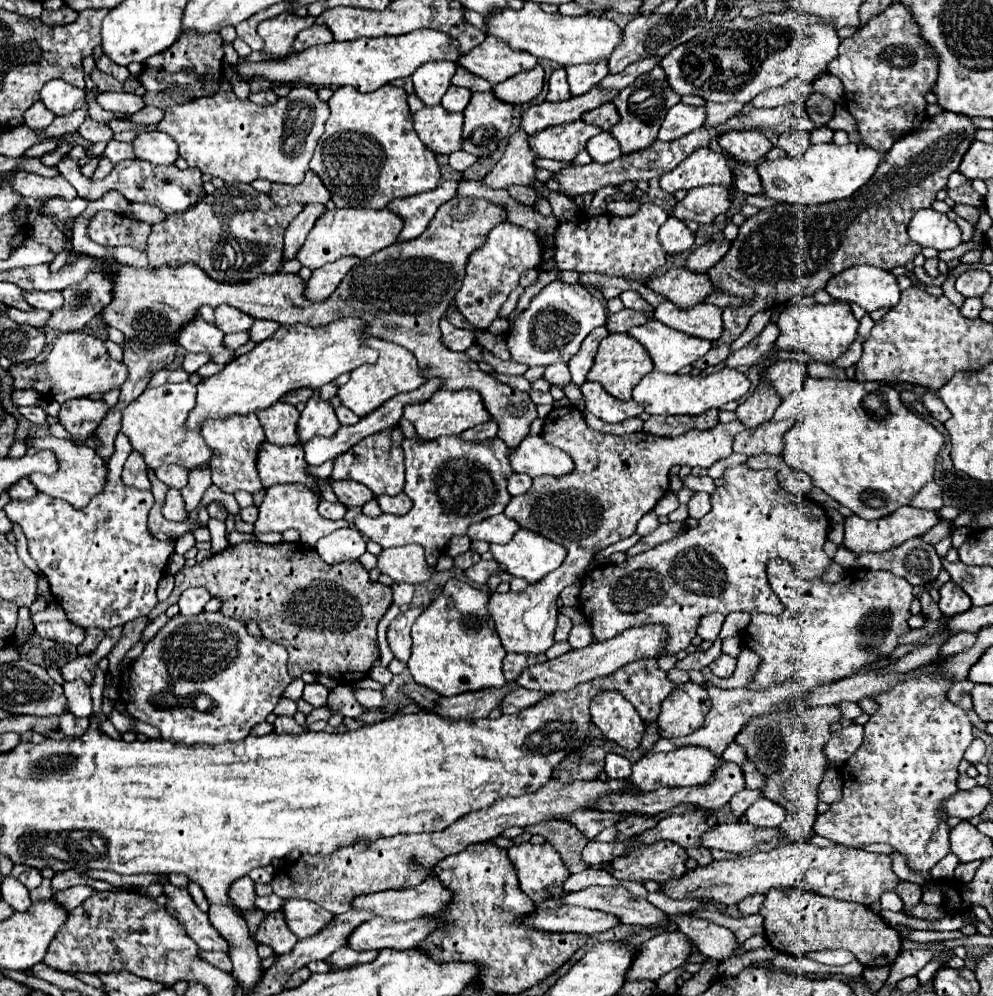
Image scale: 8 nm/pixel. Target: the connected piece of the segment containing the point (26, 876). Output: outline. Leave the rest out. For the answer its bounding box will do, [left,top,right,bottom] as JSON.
[20,868,44,888]

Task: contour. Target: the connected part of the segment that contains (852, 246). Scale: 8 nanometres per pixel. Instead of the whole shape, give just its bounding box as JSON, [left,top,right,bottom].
[694,112,976,368]

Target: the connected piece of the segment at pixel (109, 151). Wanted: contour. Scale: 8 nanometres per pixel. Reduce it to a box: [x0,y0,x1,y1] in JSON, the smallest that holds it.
[104,140,136,164]

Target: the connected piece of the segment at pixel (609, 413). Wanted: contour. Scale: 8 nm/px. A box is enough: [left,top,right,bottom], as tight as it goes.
[580,382,644,424]

